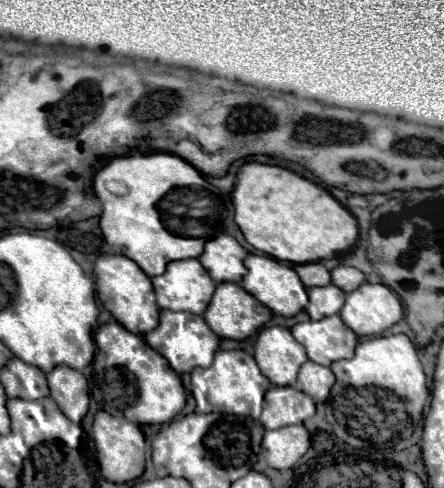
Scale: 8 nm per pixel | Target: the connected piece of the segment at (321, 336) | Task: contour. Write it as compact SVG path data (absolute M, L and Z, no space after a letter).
M339 314L317 322L309 320L295 324L291 332L293 338L307 350L307 356L321 366L331 366L331 362L351 358L359 342L355 332L343 324Z

